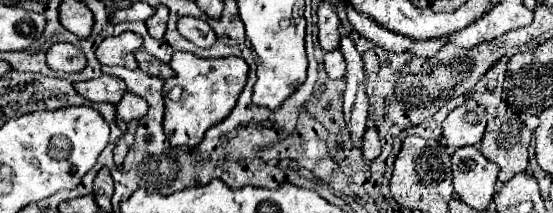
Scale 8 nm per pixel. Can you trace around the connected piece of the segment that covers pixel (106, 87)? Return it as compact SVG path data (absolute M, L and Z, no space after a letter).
M100 76L94 80L76 82L74 88L78 94L82 94L92 102L112 102L112 104L118 104L118 100L122 100L126 92L126 84L116 76Z

